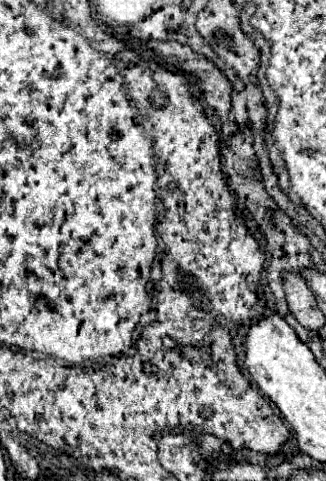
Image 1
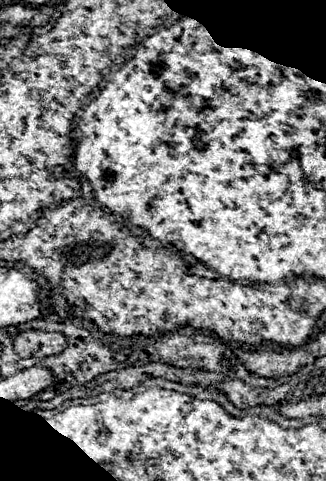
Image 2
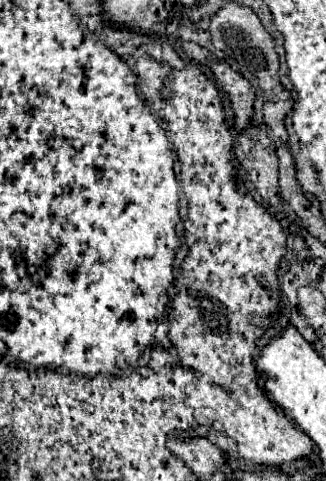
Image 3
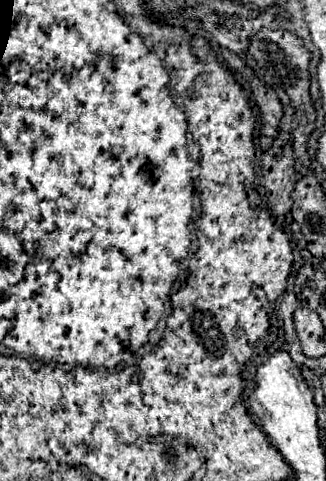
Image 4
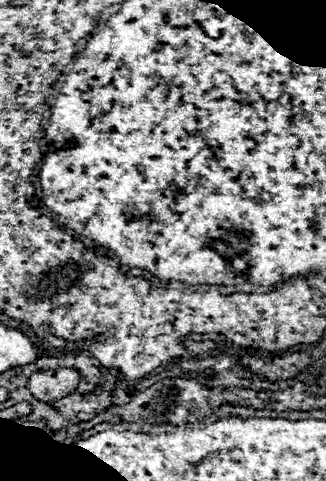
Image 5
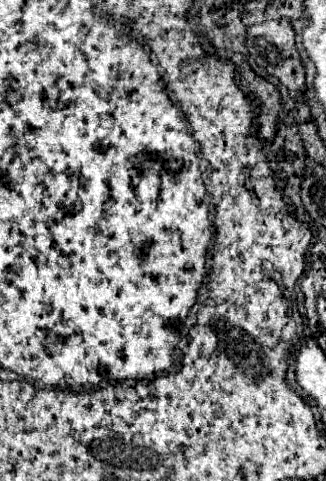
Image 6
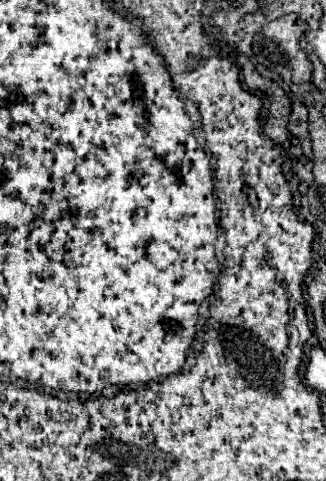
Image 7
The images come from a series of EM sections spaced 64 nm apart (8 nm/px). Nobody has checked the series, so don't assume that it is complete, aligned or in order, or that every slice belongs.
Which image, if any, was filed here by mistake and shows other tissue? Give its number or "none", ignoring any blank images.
none

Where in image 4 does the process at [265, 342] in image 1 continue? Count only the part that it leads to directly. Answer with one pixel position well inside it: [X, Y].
[285, 407]

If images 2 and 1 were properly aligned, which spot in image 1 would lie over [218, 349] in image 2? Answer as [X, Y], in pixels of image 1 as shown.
[237, 144]

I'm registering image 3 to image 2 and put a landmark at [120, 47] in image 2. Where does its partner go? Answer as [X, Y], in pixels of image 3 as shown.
[7, 363]

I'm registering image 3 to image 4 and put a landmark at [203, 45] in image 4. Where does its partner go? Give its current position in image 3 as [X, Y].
[174, 41]

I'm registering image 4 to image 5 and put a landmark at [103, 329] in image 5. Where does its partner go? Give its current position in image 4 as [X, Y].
[258, 291]

